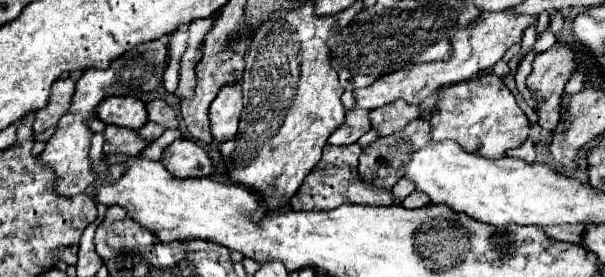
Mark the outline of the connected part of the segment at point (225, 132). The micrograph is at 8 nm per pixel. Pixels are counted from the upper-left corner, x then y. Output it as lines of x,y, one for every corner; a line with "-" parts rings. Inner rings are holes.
239,82
223,86
209,108
211,134
215,142
227,142
235,138
241,110
243,110
243,102
241,102

